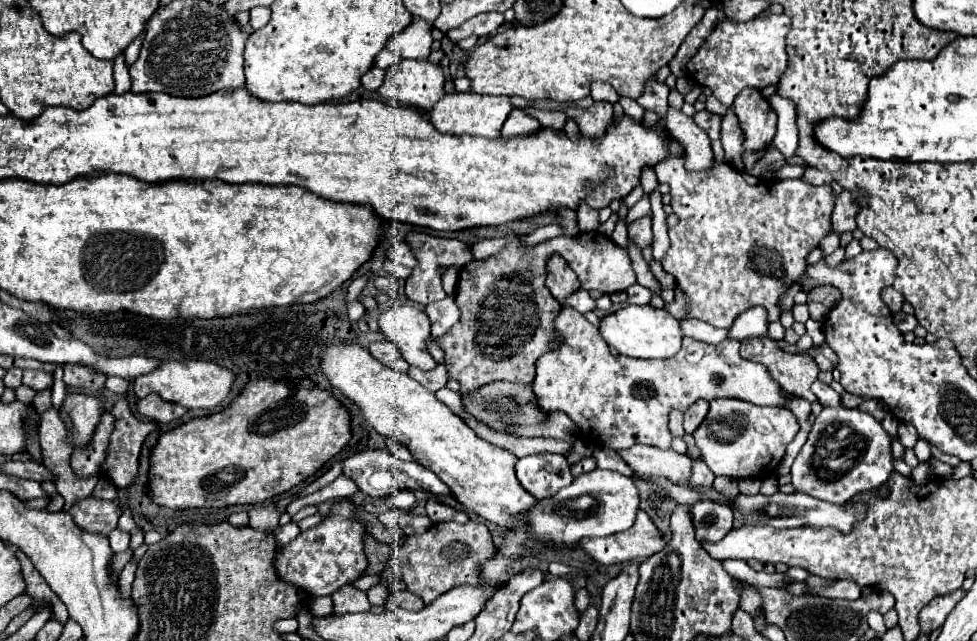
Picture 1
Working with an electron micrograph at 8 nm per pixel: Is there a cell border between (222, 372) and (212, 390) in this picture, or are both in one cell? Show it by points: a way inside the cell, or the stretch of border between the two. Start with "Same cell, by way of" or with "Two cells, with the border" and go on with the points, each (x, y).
Same cell, by way of (220, 381)

